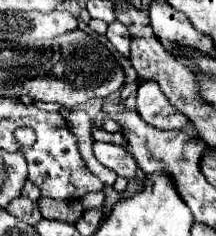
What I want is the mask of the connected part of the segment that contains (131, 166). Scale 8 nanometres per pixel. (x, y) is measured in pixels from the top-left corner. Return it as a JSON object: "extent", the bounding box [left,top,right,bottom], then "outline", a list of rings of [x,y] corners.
{"extent":[94,142,138,180],"outline":[[[94,142],[94,156],[102,166],[114,170],[118,176],[122,176],[126,180],[136,178],[138,164],[132,158],[132,154],[126,152],[122,146],[106,144],[106,142]]]}

